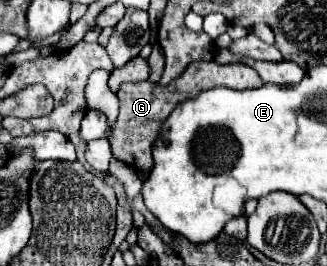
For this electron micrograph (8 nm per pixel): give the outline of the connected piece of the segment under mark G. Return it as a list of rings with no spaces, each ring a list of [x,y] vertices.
[[[193,62],[191,66],[185,68],[185,72],[175,78],[169,84],[159,84],[159,82],[127,82],[119,88],[117,96],[119,96],[119,118],[115,122],[115,126],[111,128],[111,148],[113,148],[113,156],[117,160],[121,160],[123,164],[131,166],[133,170],[139,172],[151,172],[153,168],[153,156],[151,156],[151,148],[161,132],[163,122],[167,120],[167,116],[175,110],[177,104],[195,98],[201,90],[209,90],[213,86],[227,86],[227,88],[235,88],[235,90],[249,90],[249,88],[261,88],[263,82],[259,78],[259,74],[245,66],[245,64],[217,64],[217,62]]]

